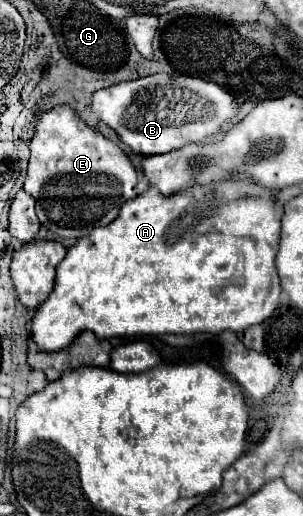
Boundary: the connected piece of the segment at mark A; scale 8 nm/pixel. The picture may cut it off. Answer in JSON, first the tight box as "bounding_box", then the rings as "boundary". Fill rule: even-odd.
{"bounding_box":[30,179,282,353],"boundary":[[[232,179],[232,181],[222,181],[212,187],[190,187],[188,191],[180,191],[172,197],[162,197],[160,191],[154,187],[146,189],[142,195],[132,199],[132,203],[126,203],[120,209],[120,215],[116,221],[108,223],[108,227],[100,227],[80,239],[76,245],[72,245],[62,259],[62,263],[56,267],[56,281],[54,289],[46,297],[44,303],[40,303],[34,311],[34,317],[30,321],[30,339],[36,345],[38,351],[44,353],[54,353],[70,343],[74,343],[76,335],[80,335],[86,329],[96,329],[96,335],[100,339],[112,339],[112,337],[128,337],[132,339],[138,336],[161,336],[168,334],[194,335],[197,333],[222,333],[222,331],[244,331],[252,325],[258,325],[266,321],[268,317],[274,315],[278,307],[278,297],[280,297],[280,281],[278,273],[274,267],[274,257],[278,251],[278,237],[280,237],[280,217],[282,209],[274,203],[274,191],[256,185],[252,179]]]}

